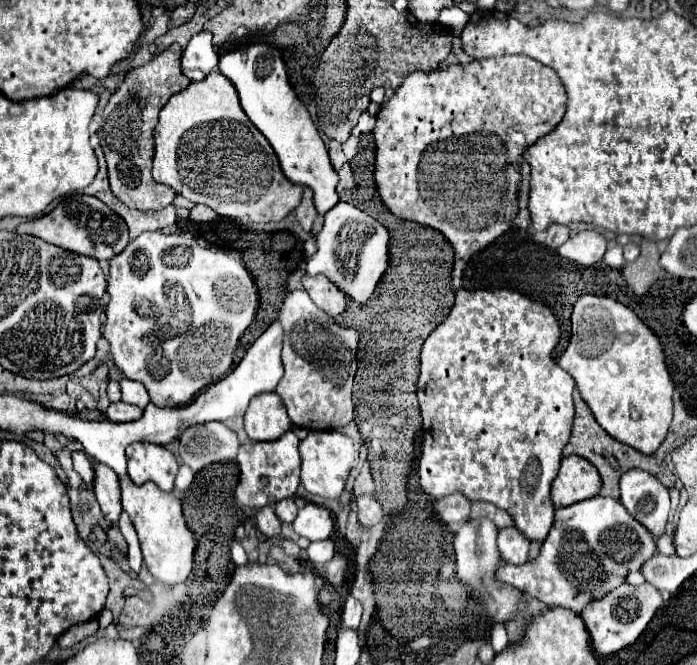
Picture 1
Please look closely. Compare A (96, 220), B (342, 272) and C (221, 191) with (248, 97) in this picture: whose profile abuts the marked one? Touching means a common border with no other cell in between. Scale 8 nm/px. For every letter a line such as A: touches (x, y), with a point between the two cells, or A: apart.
A: apart
B: touches (332, 207)
C: touches (237, 94)

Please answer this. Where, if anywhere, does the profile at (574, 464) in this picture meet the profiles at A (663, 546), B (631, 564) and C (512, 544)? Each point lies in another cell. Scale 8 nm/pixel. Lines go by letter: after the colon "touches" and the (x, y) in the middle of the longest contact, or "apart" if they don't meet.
A: apart
B: touches (577, 502)
C: apart

